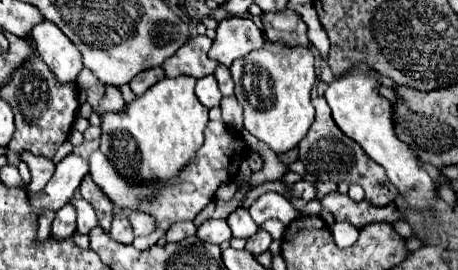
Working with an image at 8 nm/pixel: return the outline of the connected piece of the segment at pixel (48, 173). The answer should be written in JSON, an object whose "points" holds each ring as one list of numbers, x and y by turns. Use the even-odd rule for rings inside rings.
{"points":[[22,153,22,161,28,165,28,169,32,173,32,183,30,183,28,191,32,191,32,193,40,191,48,183,48,179,52,177,54,163,44,157,36,157,32,153]]}

